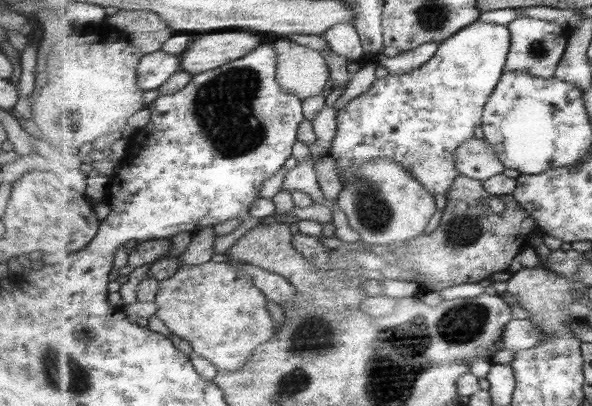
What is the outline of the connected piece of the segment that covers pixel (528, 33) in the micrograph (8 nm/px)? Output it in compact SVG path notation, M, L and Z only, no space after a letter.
M529 16L519 17L509 24L513 36L513 45L506 71L516 74L533 74L540 78L554 78L563 61L565 50L568 50L570 28L564 28L557 22L530 18Z

